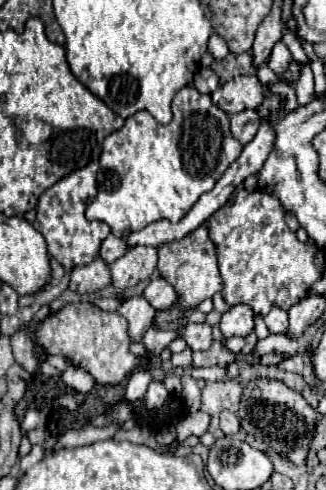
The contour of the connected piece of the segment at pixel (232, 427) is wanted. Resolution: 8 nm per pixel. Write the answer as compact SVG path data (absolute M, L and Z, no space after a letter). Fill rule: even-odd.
M223 410L221 412L221 430L227 434L227 436L235 436L239 432L239 418L229 412L229 410Z

